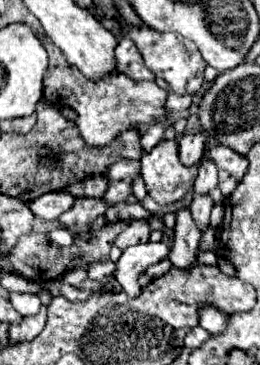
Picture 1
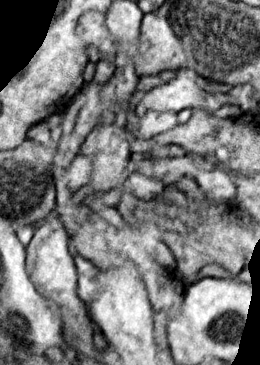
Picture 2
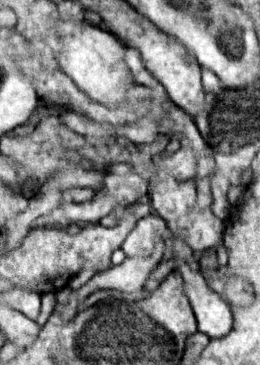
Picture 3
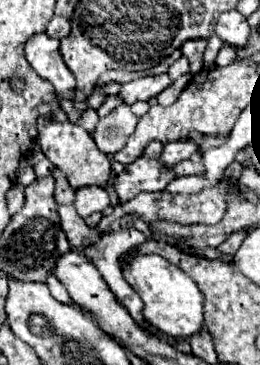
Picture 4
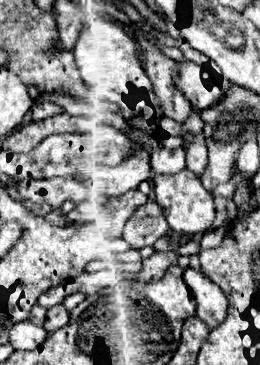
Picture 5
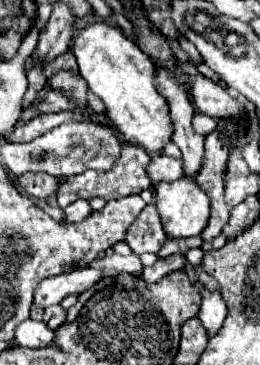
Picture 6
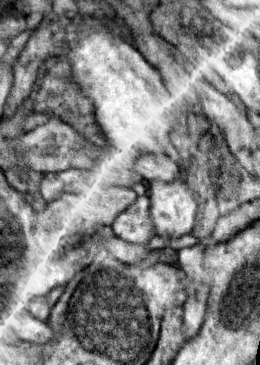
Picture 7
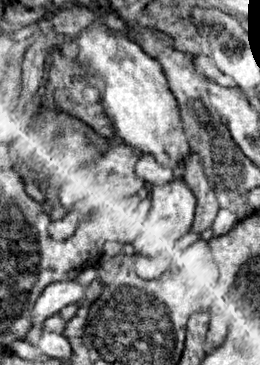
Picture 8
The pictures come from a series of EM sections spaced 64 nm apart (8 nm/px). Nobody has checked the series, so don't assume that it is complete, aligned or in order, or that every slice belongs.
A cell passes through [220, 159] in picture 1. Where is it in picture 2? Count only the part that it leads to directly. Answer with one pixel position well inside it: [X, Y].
[39, 132]

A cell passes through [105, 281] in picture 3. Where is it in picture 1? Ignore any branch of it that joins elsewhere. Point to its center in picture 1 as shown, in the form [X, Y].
[134, 262]

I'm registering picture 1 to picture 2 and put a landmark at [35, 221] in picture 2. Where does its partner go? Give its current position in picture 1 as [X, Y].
[207, 90]

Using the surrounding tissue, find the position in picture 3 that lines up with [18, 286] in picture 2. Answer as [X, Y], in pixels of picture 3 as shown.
[192, 31]

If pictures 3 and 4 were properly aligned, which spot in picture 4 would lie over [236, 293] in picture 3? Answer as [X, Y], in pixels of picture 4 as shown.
[21, 79]

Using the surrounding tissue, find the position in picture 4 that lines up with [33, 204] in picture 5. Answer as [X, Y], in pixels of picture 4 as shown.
[228, 156]

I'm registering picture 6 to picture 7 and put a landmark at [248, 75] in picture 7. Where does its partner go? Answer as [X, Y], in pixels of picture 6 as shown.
[254, 74]

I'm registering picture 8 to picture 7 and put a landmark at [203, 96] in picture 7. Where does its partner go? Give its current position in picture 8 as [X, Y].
[203, 92]

